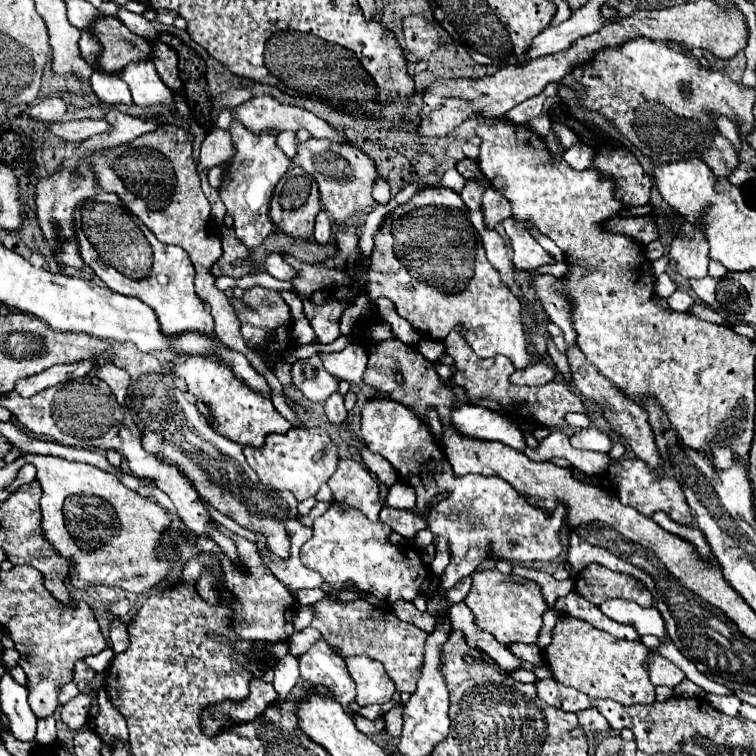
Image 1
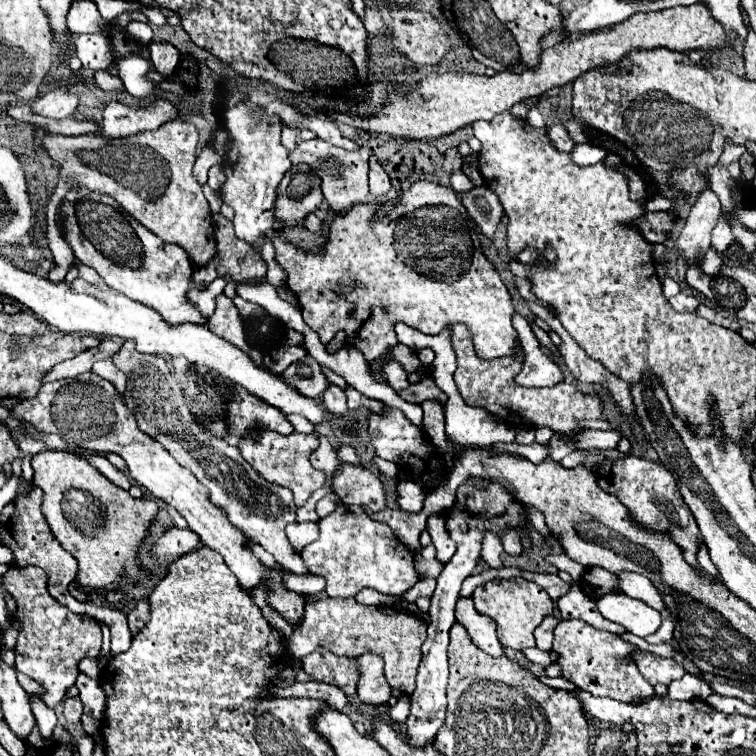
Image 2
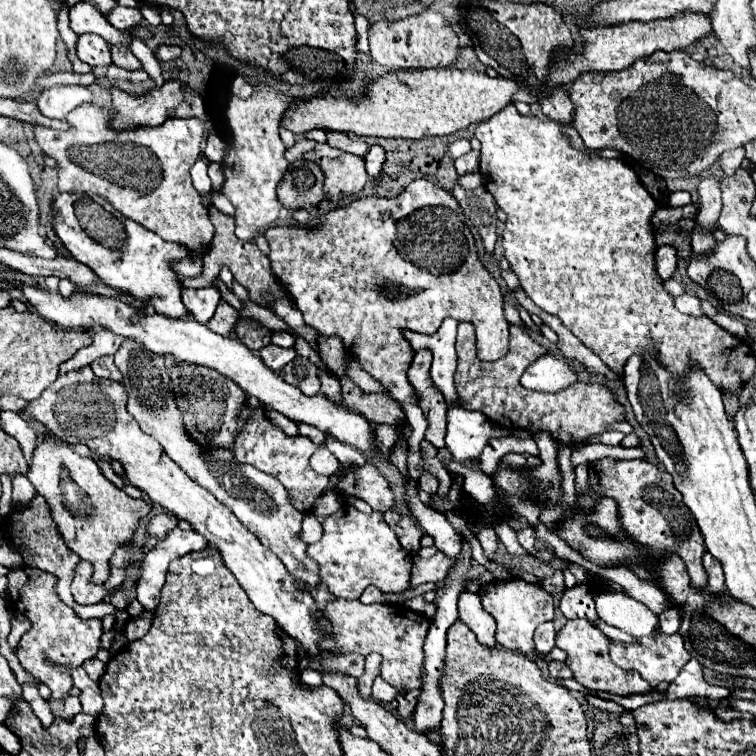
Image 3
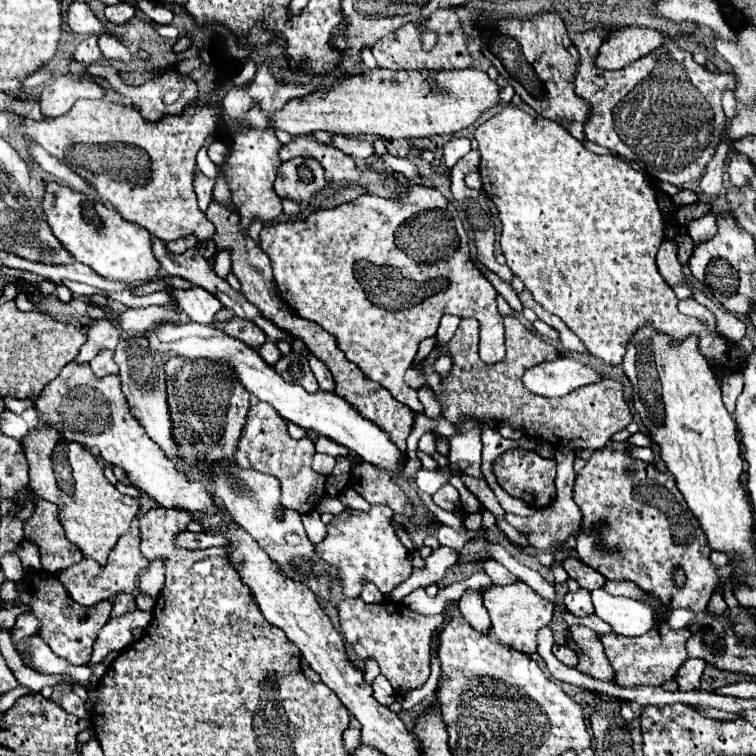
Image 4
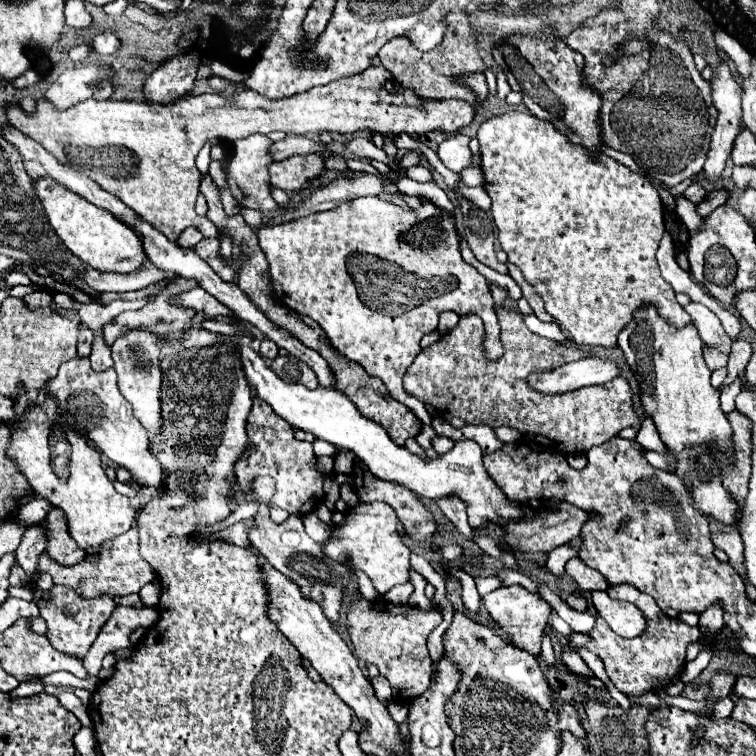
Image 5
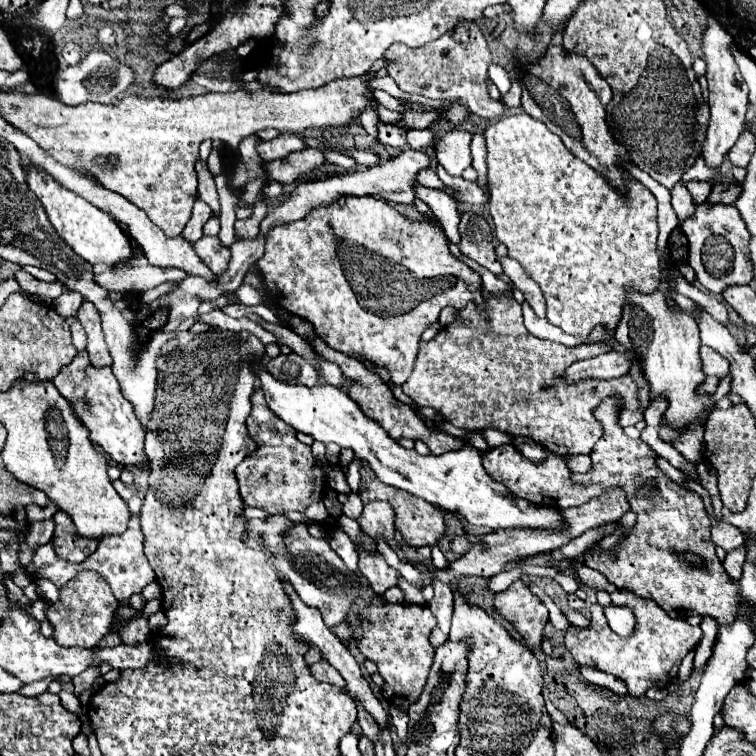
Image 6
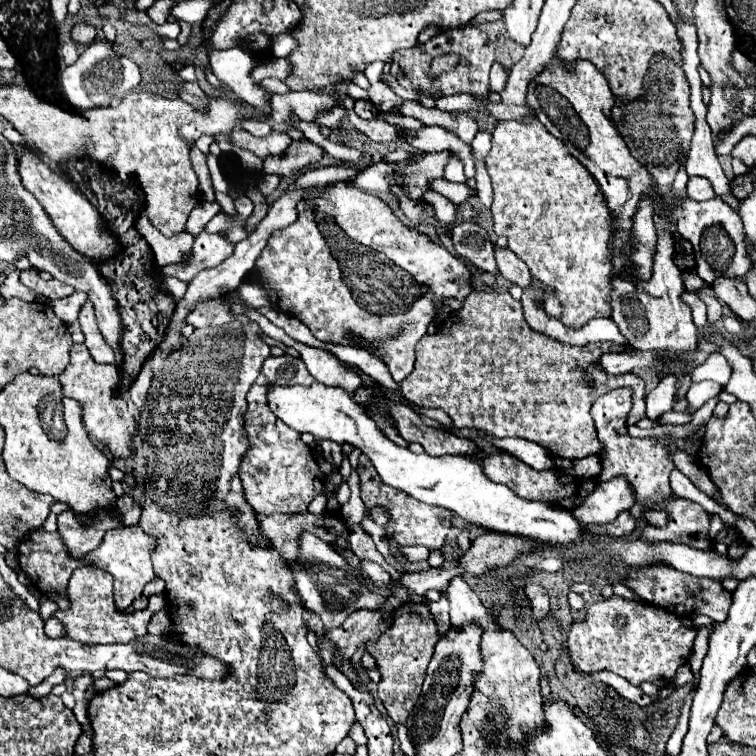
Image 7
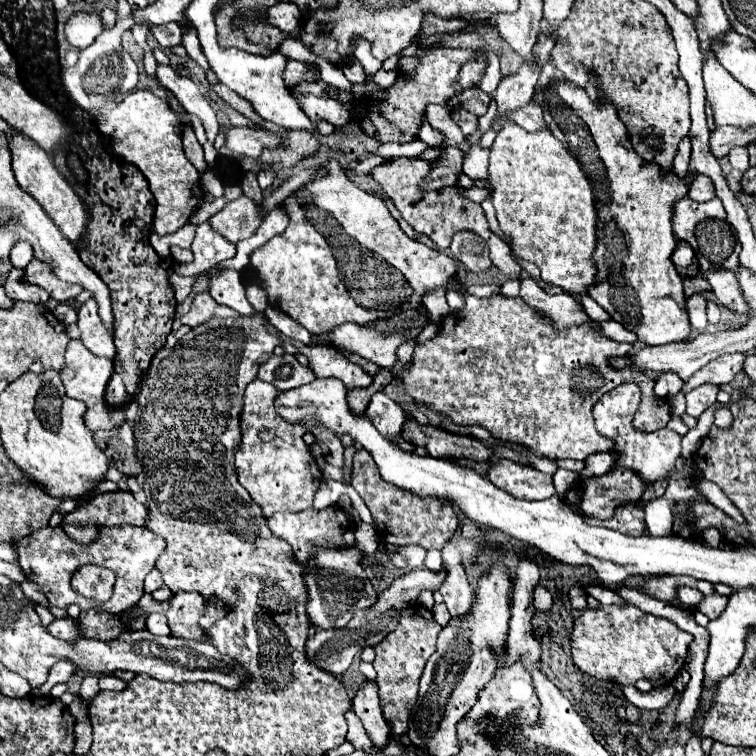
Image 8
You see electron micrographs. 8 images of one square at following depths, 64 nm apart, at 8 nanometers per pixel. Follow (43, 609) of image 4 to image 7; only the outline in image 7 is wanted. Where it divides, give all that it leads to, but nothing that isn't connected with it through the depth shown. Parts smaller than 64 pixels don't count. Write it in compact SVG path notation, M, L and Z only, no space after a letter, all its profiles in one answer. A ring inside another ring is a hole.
M80 566L76 568L76 572L70 578L68 584L68 600L72 602L70 610L58 610L54 616L64 624L68 638L74 638L78 642L84 644L126 644L138 636L144 636L148 630L148 620L152 614L156 614L158 610L164 608L166 604L166 596L162 594L154 594L148 602L146 610L140 612L132 612L132 614L124 614L118 612L114 606L114 598L112 598L112 574L104 572L102 568L96 566Z

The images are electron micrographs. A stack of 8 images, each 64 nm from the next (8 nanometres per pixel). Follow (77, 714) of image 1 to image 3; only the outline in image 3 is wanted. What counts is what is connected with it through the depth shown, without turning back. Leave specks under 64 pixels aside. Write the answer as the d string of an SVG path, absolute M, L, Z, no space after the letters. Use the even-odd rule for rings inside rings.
M66 696L64 698L64 716L70 720L72 716L80 714L82 712L82 706L80 706L80 700L76 696Z

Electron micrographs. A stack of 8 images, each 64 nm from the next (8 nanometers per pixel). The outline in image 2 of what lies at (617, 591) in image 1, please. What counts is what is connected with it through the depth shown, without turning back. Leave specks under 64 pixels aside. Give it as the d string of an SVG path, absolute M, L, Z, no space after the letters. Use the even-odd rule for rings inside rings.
M598 566L586 570L580 586L594 600L604 596L604 594L608 594L608 592L620 592L618 578L612 572L604 570L604 568L598 568Z

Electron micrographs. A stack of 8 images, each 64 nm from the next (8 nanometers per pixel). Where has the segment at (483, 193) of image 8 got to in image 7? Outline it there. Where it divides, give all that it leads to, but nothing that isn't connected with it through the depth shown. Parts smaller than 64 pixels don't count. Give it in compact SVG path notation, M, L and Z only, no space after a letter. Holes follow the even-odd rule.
M434 180L432 190L440 192L442 196L446 196L454 204L460 204L460 202L466 202L466 200L478 196L476 188L468 188L466 184L454 184L454 182L448 182L448 180Z

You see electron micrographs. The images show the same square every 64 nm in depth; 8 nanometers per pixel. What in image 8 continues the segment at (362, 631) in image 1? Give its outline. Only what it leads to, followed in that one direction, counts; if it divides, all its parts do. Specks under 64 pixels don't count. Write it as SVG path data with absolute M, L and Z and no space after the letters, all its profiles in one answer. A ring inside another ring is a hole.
M412 606L402 612L400 624L394 632L390 632L380 644L374 646L376 650L376 682L380 686L380 702L382 702L382 716L390 726L390 732L396 736L402 736L408 732L408 718L410 710L418 700L418 682L422 676L422 670L434 652L436 636L442 630L442 626L432 618L432 612L424 606Z

